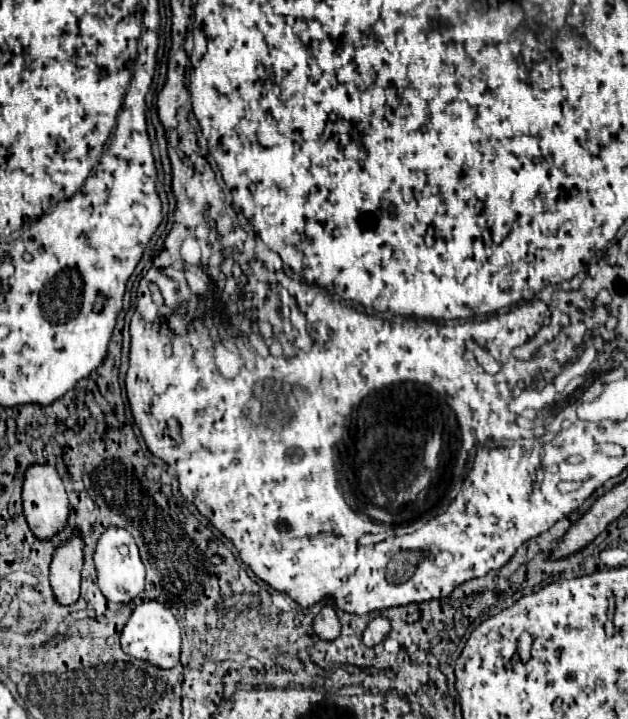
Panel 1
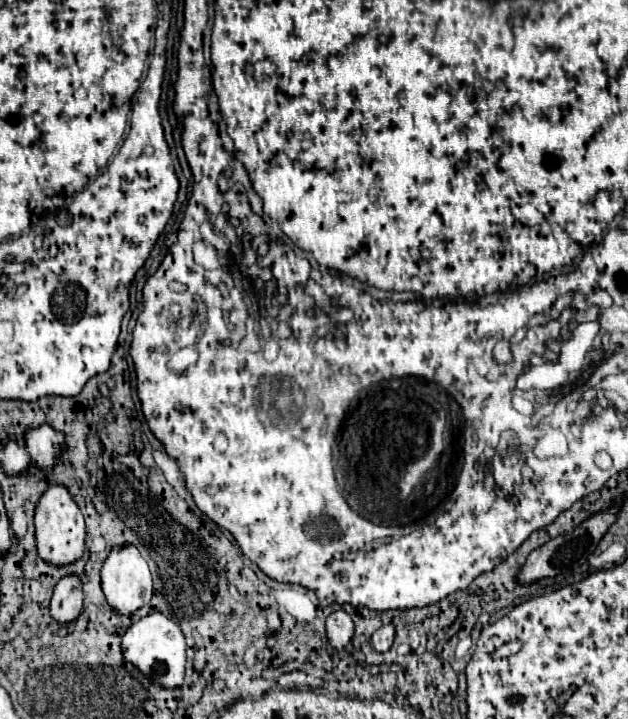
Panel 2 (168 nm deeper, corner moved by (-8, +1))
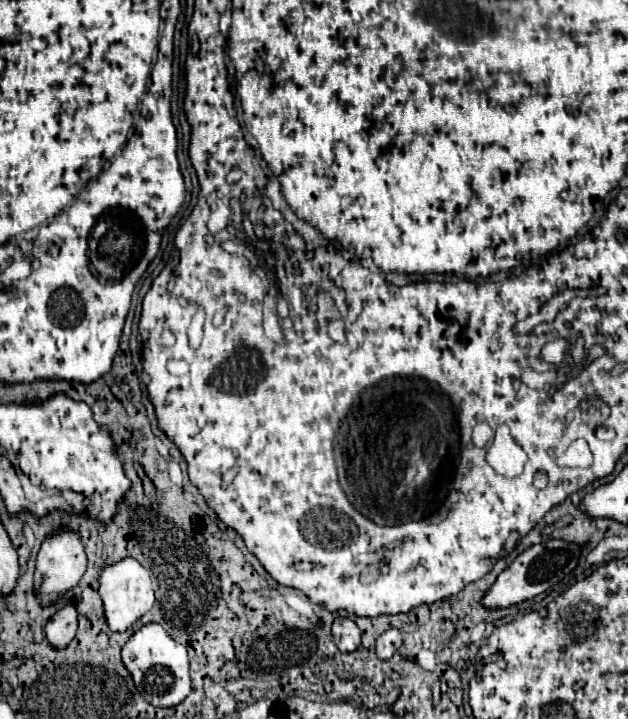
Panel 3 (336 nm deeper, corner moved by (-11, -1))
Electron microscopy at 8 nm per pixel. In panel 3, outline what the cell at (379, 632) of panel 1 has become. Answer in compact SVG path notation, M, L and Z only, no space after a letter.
M396 628L384 632L378 640L376 640L376 654L382 660L390 660L394 652L398 652L398 648L402 646L402 636Z

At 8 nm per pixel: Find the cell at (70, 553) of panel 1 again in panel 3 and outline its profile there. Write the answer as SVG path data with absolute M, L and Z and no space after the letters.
M68 602L48 620L46 638L52 646L62 648L74 638L76 628L78 628L78 612L76 612L76 606L72 602Z

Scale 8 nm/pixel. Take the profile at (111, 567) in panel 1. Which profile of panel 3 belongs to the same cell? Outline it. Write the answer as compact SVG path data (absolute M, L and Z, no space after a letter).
M122 558L120 562L106 566L100 576L100 590L98 592L104 600L104 614L106 614L108 626L116 632L124 632L138 618L142 618L154 604L154 590L152 590L150 574L134 558Z

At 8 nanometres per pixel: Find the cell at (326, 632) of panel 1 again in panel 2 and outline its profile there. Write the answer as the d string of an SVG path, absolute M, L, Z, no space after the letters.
M335 610L327 618L327 638L329 638L329 644L335 646L337 650L345 648L351 642L353 630L355 630L355 624L345 610Z

